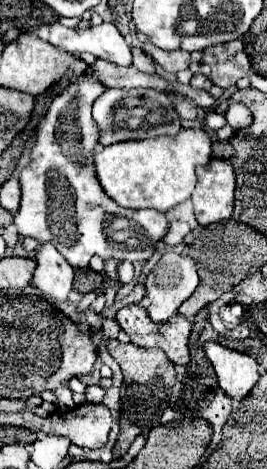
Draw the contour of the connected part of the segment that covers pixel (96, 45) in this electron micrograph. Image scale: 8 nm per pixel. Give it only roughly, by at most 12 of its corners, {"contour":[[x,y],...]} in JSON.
{"contour":[[51,24],[49,42],[73,56],[91,52],[119,66],[131,48],[115,24]]}

